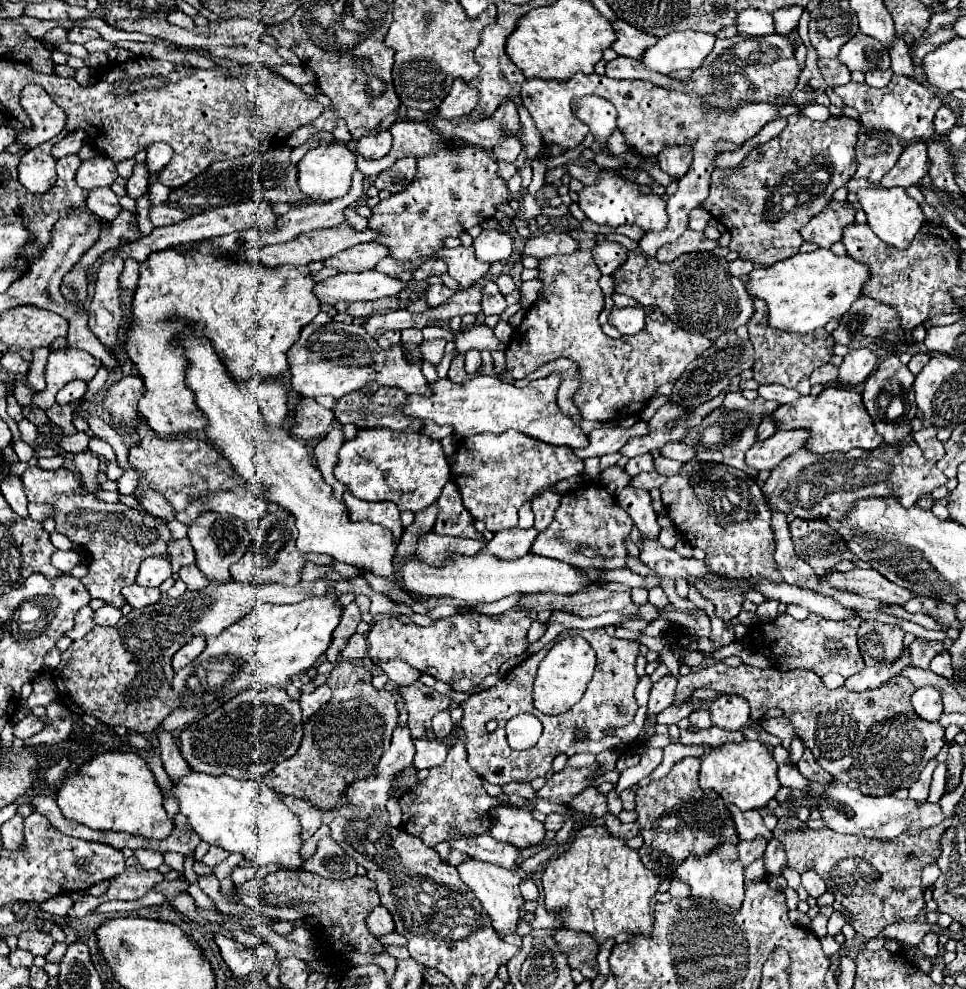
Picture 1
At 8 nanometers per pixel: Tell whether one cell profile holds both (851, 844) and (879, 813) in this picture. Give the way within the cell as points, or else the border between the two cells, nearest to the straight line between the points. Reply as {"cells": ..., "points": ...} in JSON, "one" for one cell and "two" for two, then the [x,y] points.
{"cells":"two","points":[[827,828],[841,834],[861,835],[882,841],[895,841],[899,840],[903,835],[914,835],[920,829],[927,829],[932,825],[943,822]]}

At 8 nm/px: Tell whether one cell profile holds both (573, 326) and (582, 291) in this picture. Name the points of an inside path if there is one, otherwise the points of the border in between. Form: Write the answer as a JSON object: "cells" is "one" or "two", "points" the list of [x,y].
{"cells":"one","points":[[584,309]]}

